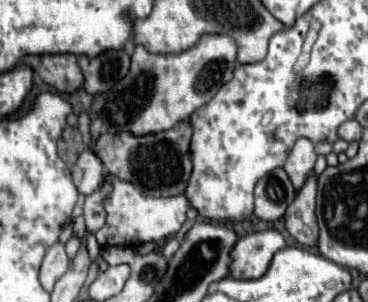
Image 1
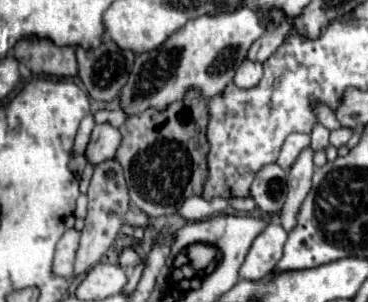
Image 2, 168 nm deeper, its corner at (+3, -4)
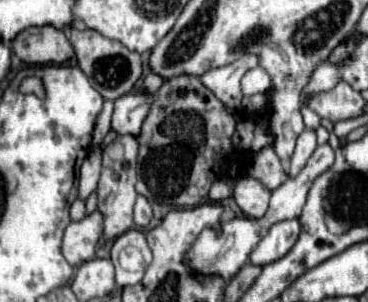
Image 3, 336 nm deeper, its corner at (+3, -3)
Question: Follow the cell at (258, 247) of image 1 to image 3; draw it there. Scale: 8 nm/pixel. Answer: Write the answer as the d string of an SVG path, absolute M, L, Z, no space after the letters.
M297 219L275 223L269 229L269 233L259 241L259 245L253 249L253 253L249 255L249 263L257 263L259 267L263 267L267 263L281 259L297 241L299 231L301 227Z

